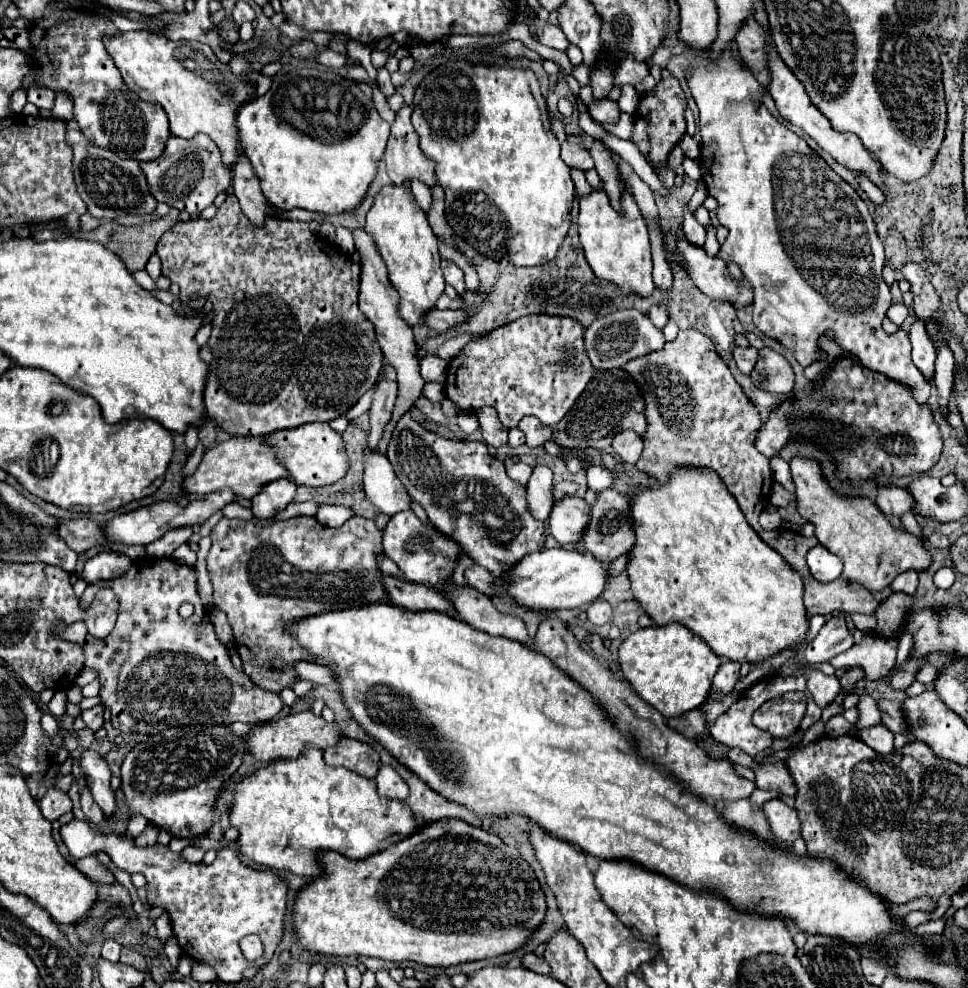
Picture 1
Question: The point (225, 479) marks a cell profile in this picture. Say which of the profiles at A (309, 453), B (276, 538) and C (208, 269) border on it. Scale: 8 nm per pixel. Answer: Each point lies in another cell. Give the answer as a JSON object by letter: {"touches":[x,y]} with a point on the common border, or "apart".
{"A":{"touches":[276,456]},"B":"apart","C":{"touches":[245,436]}}

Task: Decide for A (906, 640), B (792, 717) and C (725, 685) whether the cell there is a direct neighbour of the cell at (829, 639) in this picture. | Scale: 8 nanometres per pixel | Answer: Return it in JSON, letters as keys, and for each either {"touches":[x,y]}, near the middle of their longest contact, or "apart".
{"A":"apart","B":"apart","C":"apart"}

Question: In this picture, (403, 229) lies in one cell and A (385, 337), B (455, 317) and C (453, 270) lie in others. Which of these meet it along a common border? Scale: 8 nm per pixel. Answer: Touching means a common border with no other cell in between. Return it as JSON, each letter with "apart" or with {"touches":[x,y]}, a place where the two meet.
{"A":{"touches":[388,277]},"B":{"touches":[425,314]},"C":{"touches":[441,270]}}

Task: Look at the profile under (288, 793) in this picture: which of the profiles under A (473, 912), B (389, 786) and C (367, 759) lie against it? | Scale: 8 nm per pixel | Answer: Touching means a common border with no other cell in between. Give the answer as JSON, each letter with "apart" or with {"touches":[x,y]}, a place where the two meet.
{"A":{"touches":[360,858]},"B":{"touches":[385,796]},"C":{"touches":[345,768]}}

